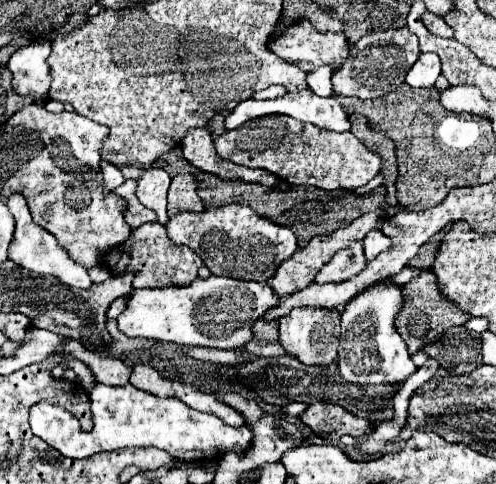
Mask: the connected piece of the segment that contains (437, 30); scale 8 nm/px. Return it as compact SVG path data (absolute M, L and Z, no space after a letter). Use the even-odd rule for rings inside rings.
M424 12L424 14L422 14L422 22L424 22L424 26L426 26L432 34L436 34L436 36L440 36L440 38L452 38L452 36L454 36L454 30L452 30L440 16L436 16L436 14L432 14L432 12Z

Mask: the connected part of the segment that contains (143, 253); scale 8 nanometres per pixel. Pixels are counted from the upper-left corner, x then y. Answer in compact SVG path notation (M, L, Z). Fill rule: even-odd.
M158 222L154 224L144 224L136 230L132 230L130 238L114 248L112 252L106 252L102 256L102 266L108 268L110 272L116 268L118 260L122 258L124 252L130 252L130 266L126 266L126 272L134 272L134 288L166 288L166 286L186 286L190 284L194 278L198 278L198 268L202 266L202 260L186 246L178 246L174 244L168 234L166 228Z

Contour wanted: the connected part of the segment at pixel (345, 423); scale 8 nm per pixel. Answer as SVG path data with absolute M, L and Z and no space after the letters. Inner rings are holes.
M318 402L308 406L300 420L316 434L322 438L330 440L340 440L344 434L360 438L370 432L370 424L362 418L354 418L350 412L346 412L342 406L336 404L326 404Z

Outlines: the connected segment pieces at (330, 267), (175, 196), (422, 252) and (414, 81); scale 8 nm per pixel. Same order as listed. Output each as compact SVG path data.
M358 240L354 244L354 248L346 248L342 252L338 252L338 256L334 256L316 274L316 282L318 284L328 284L328 282L348 280L350 276L356 276L364 268L366 268L366 258L364 258L364 250L362 250L362 242Z
M176 176L168 190L168 216L180 212L202 212L204 204L196 194L194 176Z
M424 244L424 246L418 250L418 254L416 254L416 256L414 256L414 258L408 262L408 266L428 270L428 268L430 268L430 264L434 262L436 248L438 248L438 244Z
M420 54L416 64L406 74L406 84L412 88L430 88L440 76L438 54Z

